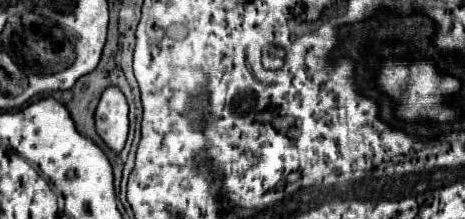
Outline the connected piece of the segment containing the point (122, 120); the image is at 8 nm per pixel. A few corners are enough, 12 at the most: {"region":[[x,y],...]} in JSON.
{"region":[[107,88],[97,106],[97,134],[115,154],[129,130],[121,90]]}

